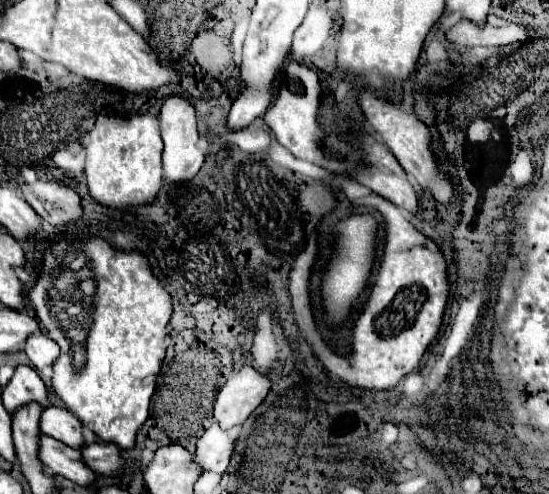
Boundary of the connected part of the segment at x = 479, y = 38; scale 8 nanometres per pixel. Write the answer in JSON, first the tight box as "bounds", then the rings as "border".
{"bounds":[447,16,533,46],"border":[[[487,16],[485,24],[471,24],[471,20],[459,20],[455,26],[449,28],[447,40],[461,46],[505,46],[511,42],[527,40],[531,32],[533,30],[521,24]]]}

